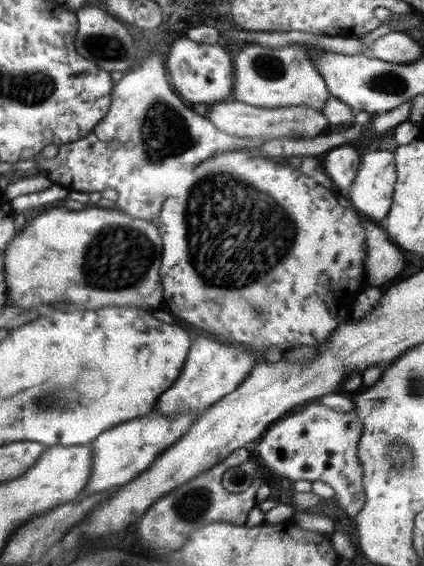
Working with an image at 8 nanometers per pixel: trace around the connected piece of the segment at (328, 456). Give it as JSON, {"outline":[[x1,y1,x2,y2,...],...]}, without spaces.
{"outline":[[307,403,296,409,293,415,286,415,271,423,253,446,258,449,264,467,278,479,323,481,334,489,339,507,349,517,356,517,366,500,363,469,357,459,361,426,363,423,354,410,337,412,322,403]]}

